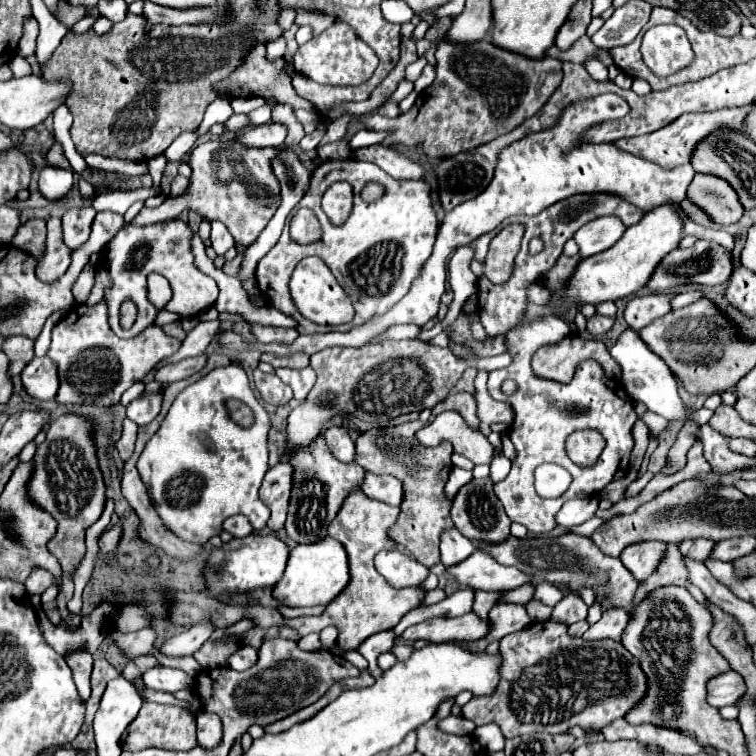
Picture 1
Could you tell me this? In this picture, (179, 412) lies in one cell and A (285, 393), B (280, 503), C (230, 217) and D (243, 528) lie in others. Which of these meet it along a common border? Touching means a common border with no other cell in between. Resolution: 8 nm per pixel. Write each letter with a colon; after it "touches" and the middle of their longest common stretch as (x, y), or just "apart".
A: touches (260, 397)
B: touches (262, 500)
C: apart
D: touches (237, 514)

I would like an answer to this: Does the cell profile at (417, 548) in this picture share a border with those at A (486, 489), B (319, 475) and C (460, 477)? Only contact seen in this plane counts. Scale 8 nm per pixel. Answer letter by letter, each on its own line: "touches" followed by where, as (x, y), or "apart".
A: touches (450, 515)
B: touches (360, 465)
C: touches (445, 484)

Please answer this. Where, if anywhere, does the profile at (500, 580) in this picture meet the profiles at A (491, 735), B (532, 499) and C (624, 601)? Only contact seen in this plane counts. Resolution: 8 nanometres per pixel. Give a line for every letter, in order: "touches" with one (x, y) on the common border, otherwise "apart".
A: apart
B: apart
C: touches (509, 565)

